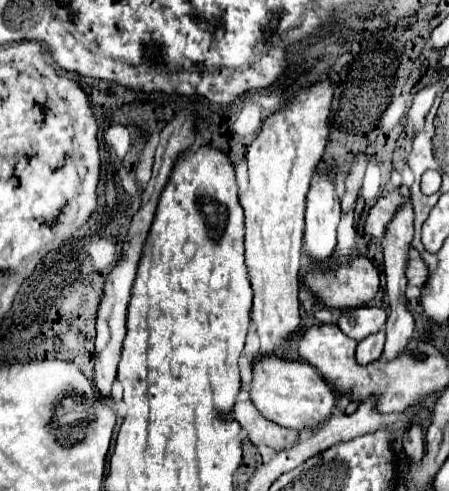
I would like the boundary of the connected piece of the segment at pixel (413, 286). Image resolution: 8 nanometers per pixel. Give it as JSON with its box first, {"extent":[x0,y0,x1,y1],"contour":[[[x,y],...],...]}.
{"extent":[406,249,428,300],"contour":[[[416,249],[410,251],[410,261],[408,261],[408,288],[406,290],[406,298],[408,300],[417,299],[420,296],[422,283],[426,283],[428,279],[428,271],[426,271],[426,263],[420,257],[420,253]]]}

